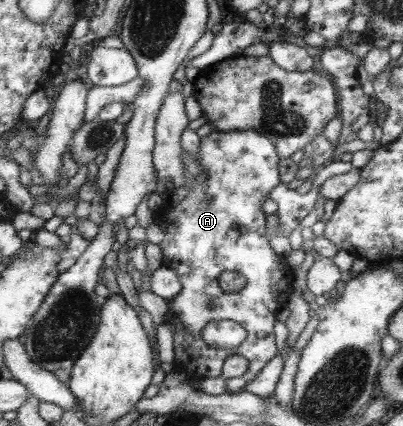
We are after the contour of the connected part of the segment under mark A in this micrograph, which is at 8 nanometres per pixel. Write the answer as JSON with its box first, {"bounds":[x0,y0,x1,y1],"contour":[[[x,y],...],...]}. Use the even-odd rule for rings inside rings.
{"bounds":[153,129,294,394],"contour":[[[250,129],[232,130],[229,134],[213,131],[209,136],[201,138],[195,157],[191,153],[184,153],[183,150],[181,161],[184,165],[183,186],[188,189],[188,193],[177,205],[162,203],[160,208],[153,211],[153,222],[165,232],[164,240],[159,244],[162,260],[165,262],[164,265],[178,273],[182,285],[178,295],[167,299],[168,313],[163,325],[170,327],[174,337],[175,364],[180,371],[189,376],[190,380],[220,377],[228,357],[233,355],[244,357],[250,364],[248,371],[242,377],[226,379],[228,394],[243,392],[244,387],[256,379],[258,373],[276,355],[279,355],[279,350],[274,343],[274,323],[276,323],[278,311],[283,309],[282,305],[289,298],[290,283],[294,277],[292,269],[284,263],[284,259],[272,251],[272,245],[266,236],[266,215],[262,211],[262,203],[269,198],[270,191],[280,185],[280,171],[278,171],[280,156],[278,156],[276,145],[268,136]],[[202,171],[206,175],[206,180],[190,187],[194,177]],[[224,271],[235,271],[246,277],[247,283],[240,293],[226,293],[218,287],[218,277]],[[221,319],[236,321],[248,332],[248,337],[239,347],[232,350],[214,348],[202,339],[204,326]]]}

